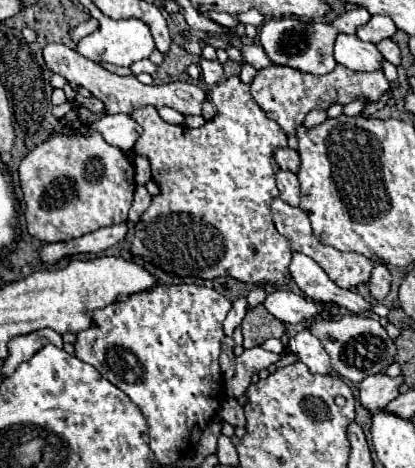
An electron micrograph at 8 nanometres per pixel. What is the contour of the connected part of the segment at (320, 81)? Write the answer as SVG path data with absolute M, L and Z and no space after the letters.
M272 65L272 67L260 69L252 81L252 97L266 111L266 115L270 119L274 119L286 131L286 135L294 135L296 127L316 107L328 109L336 101L346 105L356 97L366 97L370 101L376 101L388 89L390 89L390 83L382 69L376 69L370 73L360 73L360 71L352 71L344 65L336 65L336 69L326 75L312 75L312 73L292 69L292 67Z

